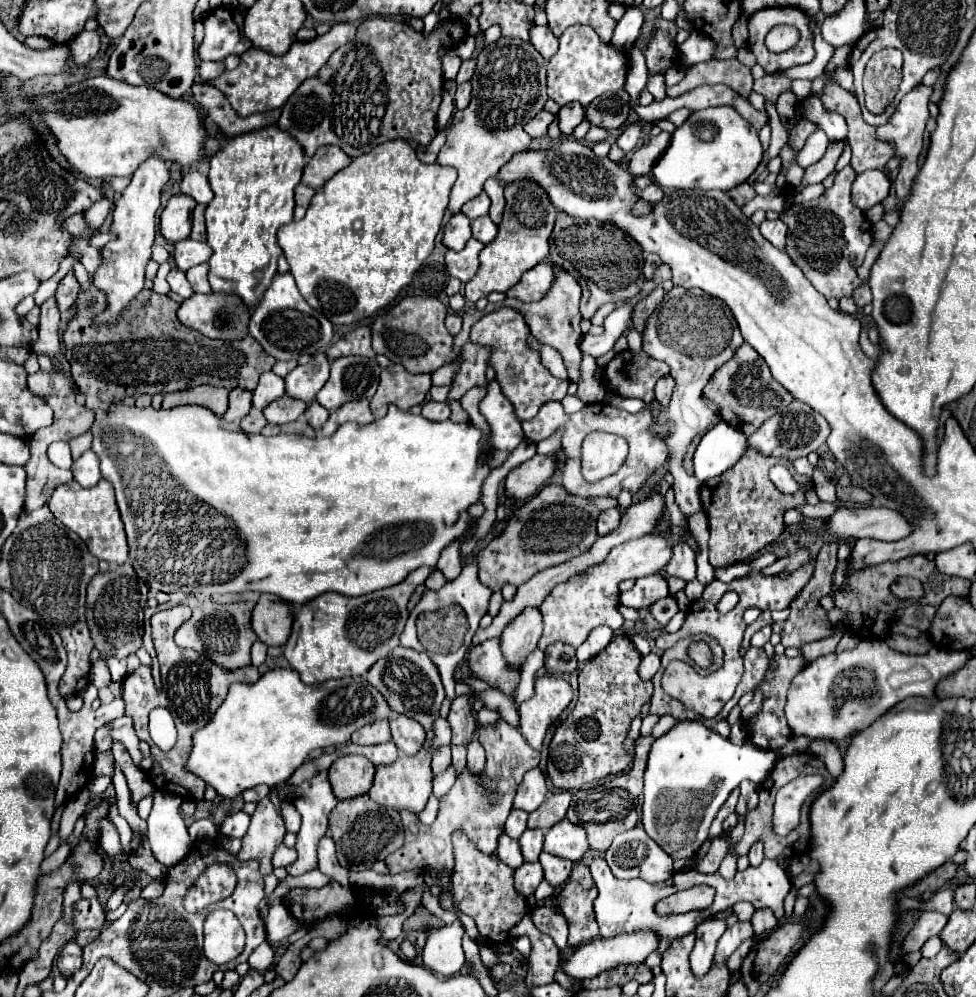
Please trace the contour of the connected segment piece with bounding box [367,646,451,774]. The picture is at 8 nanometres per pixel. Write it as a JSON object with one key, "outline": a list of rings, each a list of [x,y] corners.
{"outline":[[[395,648],[385,656],[383,660],[375,662],[373,668],[367,672],[367,682],[377,688],[383,698],[387,700],[389,708],[393,710],[395,716],[403,714],[413,720],[417,720],[425,728],[425,742],[423,748],[427,748],[433,756],[433,774],[443,772],[451,764],[451,750],[449,748],[433,748],[433,722],[439,718],[439,708],[445,700],[445,688],[439,678],[439,670],[433,664],[433,660],[427,656],[427,652],[415,652],[411,648]]]}

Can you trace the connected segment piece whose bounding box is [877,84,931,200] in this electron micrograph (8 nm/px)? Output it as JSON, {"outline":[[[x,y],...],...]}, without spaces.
{"outline":[[[919,84],[917,88],[913,88],[909,94],[905,94],[899,102],[899,106],[895,108],[895,112],[891,114],[889,122],[887,124],[881,124],[877,128],[877,138],[881,142],[889,142],[893,144],[895,148],[895,158],[899,158],[899,174],[895,178],[895,192],[897,192],[897,198],[899,200],[905,200],[909,196],[909,190],[911,190],[911,184],[913,184],[913,178],[919,170],[917,166],[917,158],[921,154],[921,148],[923,148],[923,134],[925,134],[925,122],[929,118],[929,110],[927,110],[927,104],[929,104],[929,96],[931,96],[931,88]]]}

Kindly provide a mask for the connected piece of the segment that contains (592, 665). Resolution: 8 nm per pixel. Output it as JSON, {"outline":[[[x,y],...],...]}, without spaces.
{"outline":[[[625,634],[611,638],[605,650],[583,662],[579,670],[579,700],[573,712],[559,724],[549,744],[547,774],[555,788],[575,790],[597,778],[621,774],[633,756],[625,756],[623,740],[631,720],[641,706],[653,696],[651,682],[643,682],[637,674],[641,654]]]}

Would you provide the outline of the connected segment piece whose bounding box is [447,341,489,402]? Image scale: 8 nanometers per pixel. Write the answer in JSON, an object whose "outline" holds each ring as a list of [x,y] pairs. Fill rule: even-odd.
{"outline":[[[469,341],[462,348],[461,358],[461,370],[453,380],[453,386],[451,386],[451,392],[447,396],[447,402],[459,400],[473,386],[487,388],[487,380],[485,380],[487,358],[489,358],[487,347],[479,346]]]}

